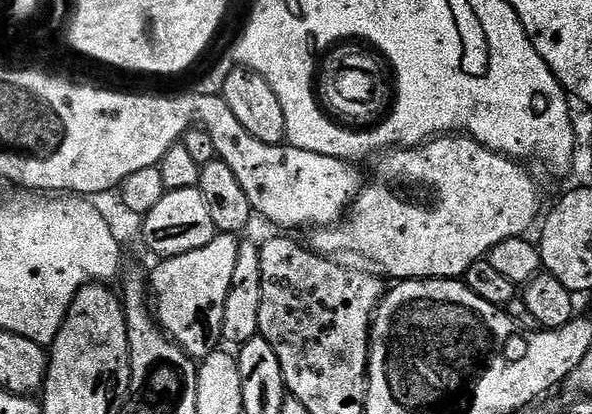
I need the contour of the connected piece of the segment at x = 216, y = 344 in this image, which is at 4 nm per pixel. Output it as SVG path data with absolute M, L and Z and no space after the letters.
M216 233L209 245L181 253L172 259L156 262L149 275L149 291L153 296L153 314L164 335L174 341L188 357L202 361L220 350L225 317L225 297L233 281L240 240L234 235Z

